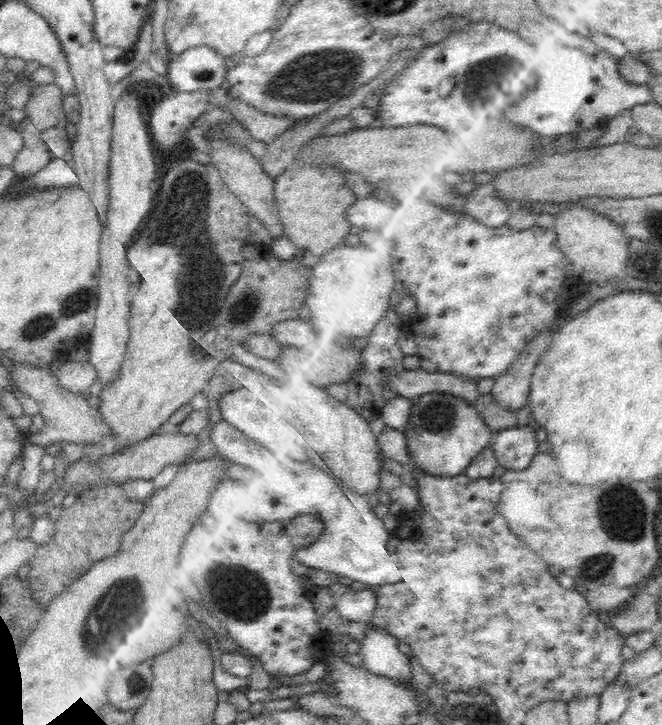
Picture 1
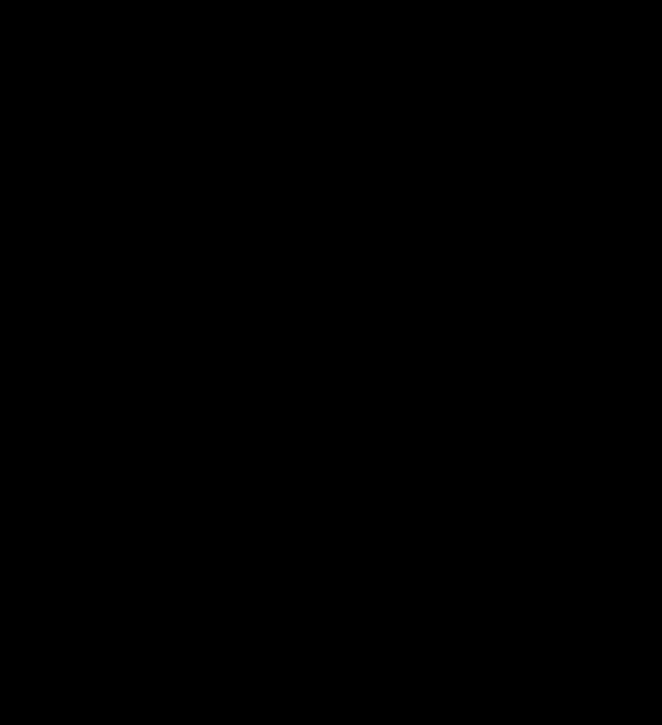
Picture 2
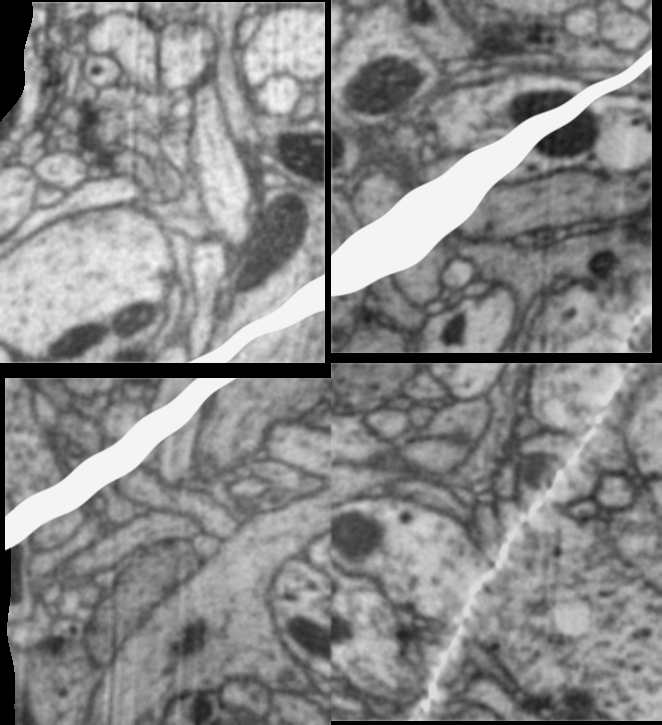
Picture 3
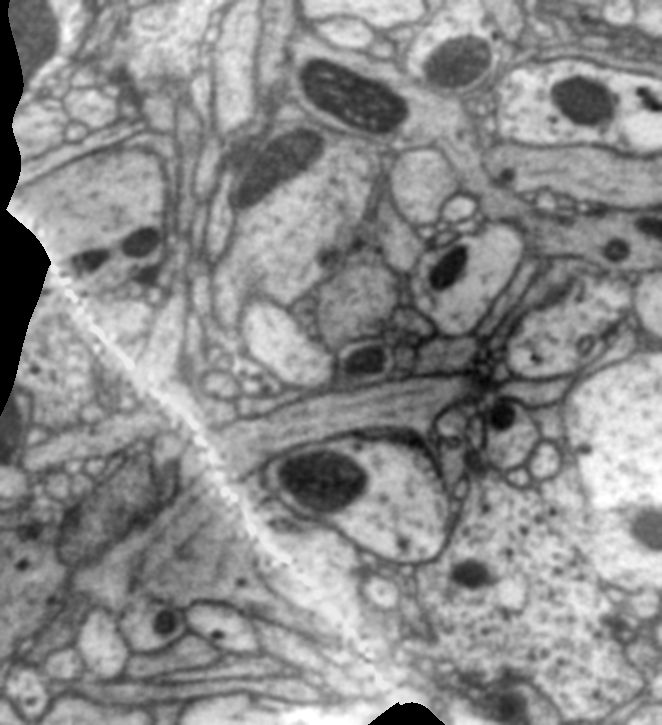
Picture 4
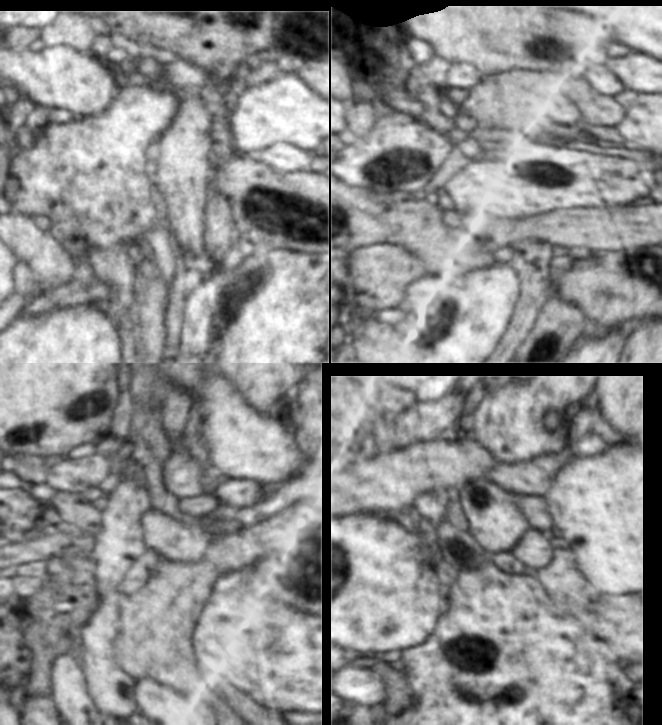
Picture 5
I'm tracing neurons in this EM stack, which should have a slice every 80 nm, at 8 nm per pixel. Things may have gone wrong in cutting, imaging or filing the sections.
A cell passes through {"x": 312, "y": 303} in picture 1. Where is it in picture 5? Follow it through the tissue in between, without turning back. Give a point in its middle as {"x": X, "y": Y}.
{"x": 451, "y": 340}

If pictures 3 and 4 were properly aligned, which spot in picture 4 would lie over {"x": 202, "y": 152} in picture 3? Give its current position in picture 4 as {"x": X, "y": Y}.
{"x": 223, "y": 74}

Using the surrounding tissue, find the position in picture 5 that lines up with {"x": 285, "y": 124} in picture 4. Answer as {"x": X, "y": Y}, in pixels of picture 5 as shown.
{"x": 243, "y": 256}

